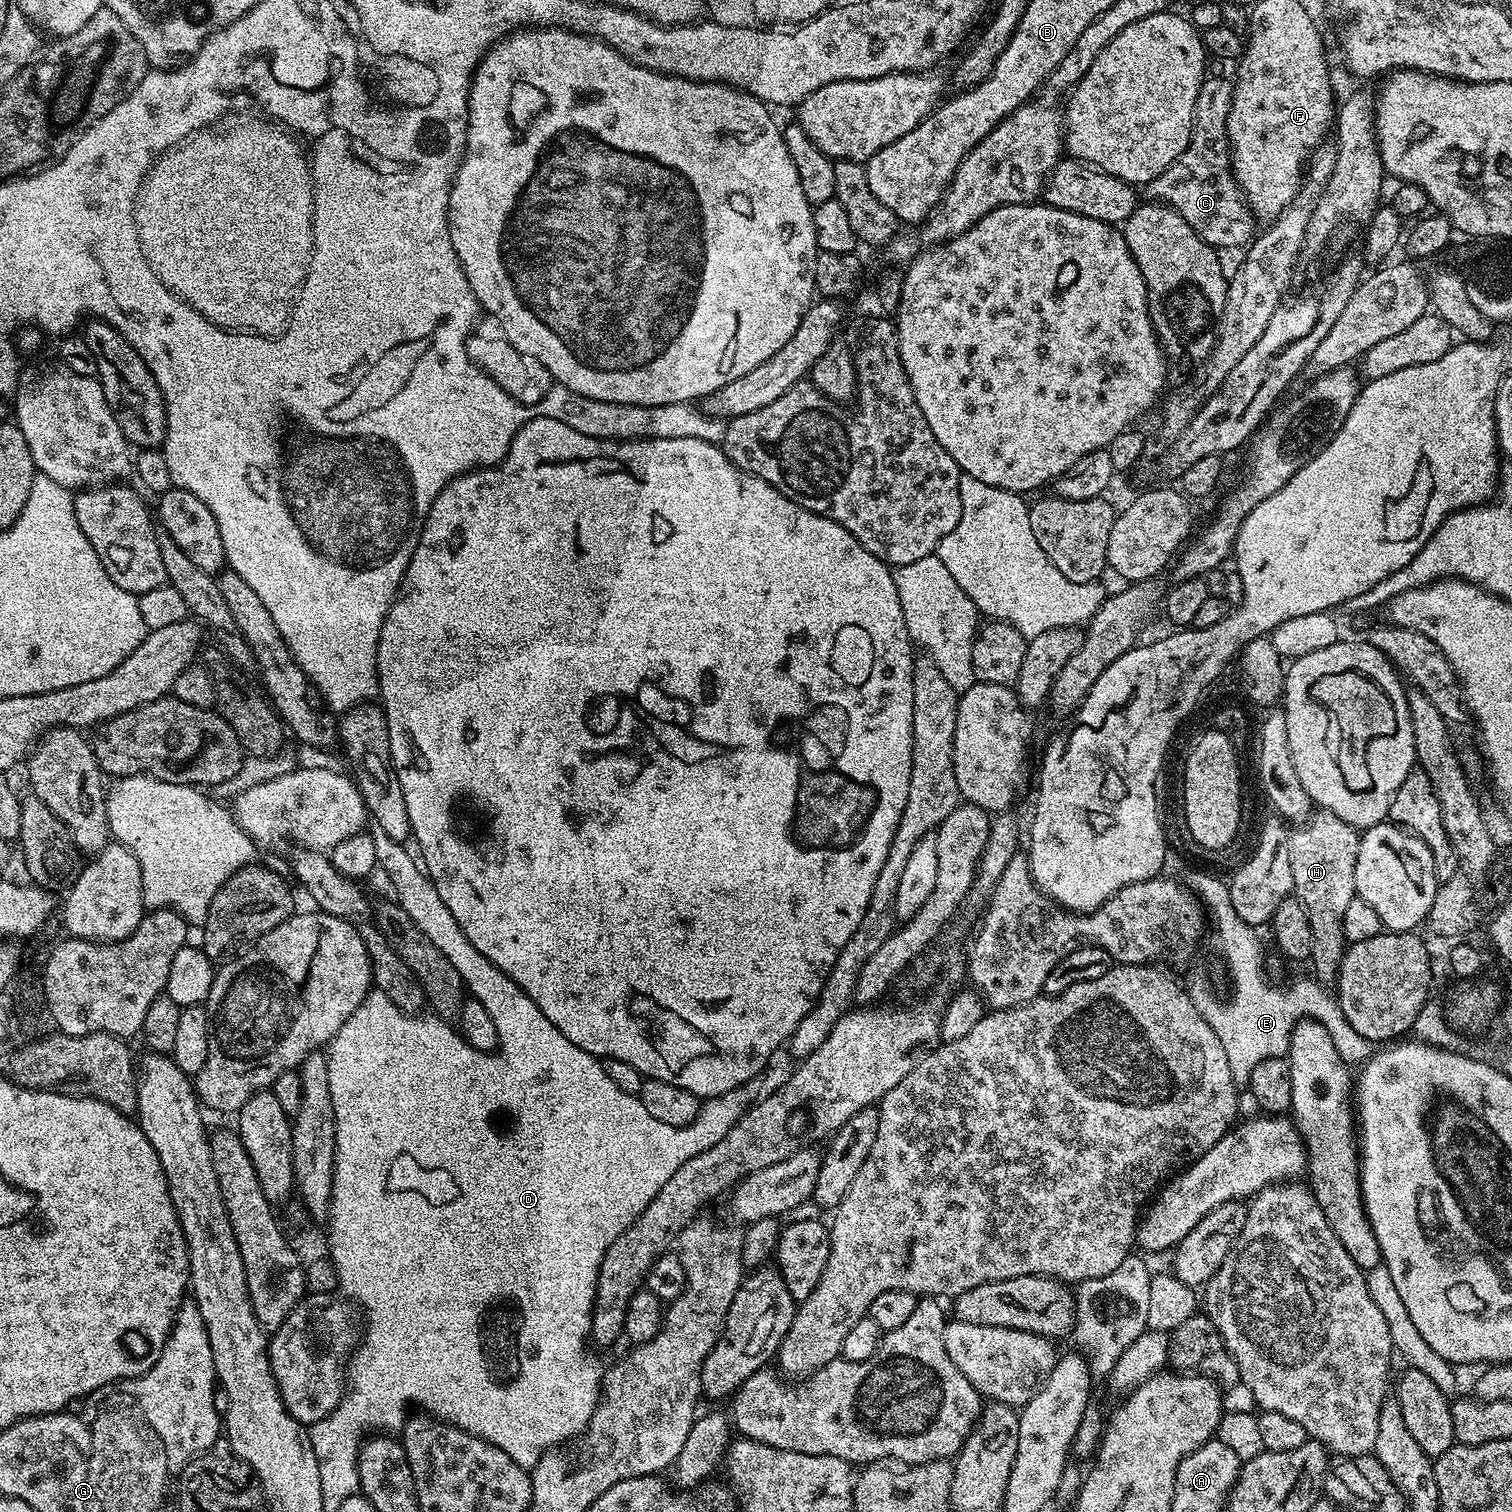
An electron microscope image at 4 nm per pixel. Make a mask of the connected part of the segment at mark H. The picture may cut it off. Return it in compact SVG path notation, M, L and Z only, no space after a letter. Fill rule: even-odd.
M1323 810L1313 811L1303 824L1293 827L1288 834L1292 892L1300 899L1310 918L1310 935L1314 938L1310 967L1316 971L1313 972L1315 979L1325 986L1335 985L1344 957L1346 941L1342 918L1346 914L1346 906L1350 906L1357 896L1354 866L1358 863L1360 838L1361 833L1357 828L1342 822L1338 814Z

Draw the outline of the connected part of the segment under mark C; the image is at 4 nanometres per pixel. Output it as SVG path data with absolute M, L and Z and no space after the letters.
M1212 75L1205 78L1194 102L1196 113L1192 115L1192 140L1186 150L1182 150L1182 154L1178 154L1178 158L1146 186L1149 201L1168 204L1182 214L1193 230L1217 250L1243 249L1252 243L1258 228L1252 208L1244 199L1244 191L1232 173L1232 154L1228 150L1232 86L1231 79L1223 80Z

